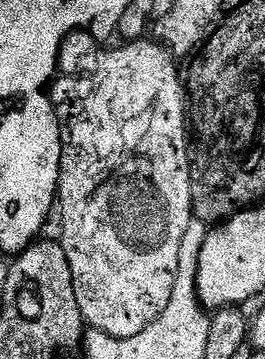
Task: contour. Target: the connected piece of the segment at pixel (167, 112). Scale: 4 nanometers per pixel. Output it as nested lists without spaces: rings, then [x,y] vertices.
[[[141,40],[138,42],[124,42],[120,44],[117,50],[111,48],[105,49],[98,72],[94,75],[94,80],[90,80],[90,84],[82,87],[84,94],[84,106],[79,110],[65,116],[62,122],[62,160],[60,161],[60,189],[58,191],[58,218],[60,214],[60,235],[58,241],[62,249],[66,252],[66,260],[70,260],[70,272],[74,276],[74,296],[78,296],[78,308],[82,312],[85,323],[91,329],[101,330],[115,338],[129,338],[130,336],[138,336],[138,332],[142,332],[150,324],[154,324],[154,320],[158,320],[158,316],[162,316],[162,312],[166,312],[166,304],[170,304],[170,296],[174,296],[174,284],[176,277],[180,271],[180,253],[182,252],[182,236],[186,236],[186,232],[190,228],[190,224],[194,221],[192,212],[192,159],[190,157],[190,130],[186,125],[186,86],[182,81],[182,74],[176,71],[178,66],[177,59],[173,58],[165,46],[160,45],[155,40]]]

